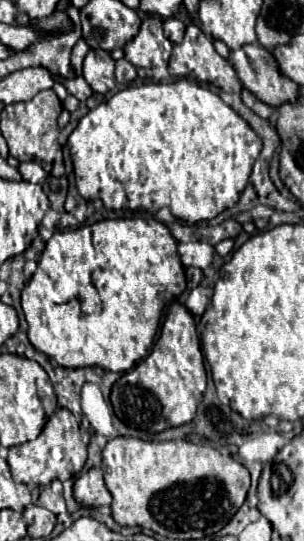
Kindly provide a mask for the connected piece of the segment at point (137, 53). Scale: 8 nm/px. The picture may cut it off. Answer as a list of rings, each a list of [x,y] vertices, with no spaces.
[[[157,16],[143,20],[139,34],[123,46],[125,60],[135,68],[155,68],[167,66],[173,44],[163,34],[163,22]]]

